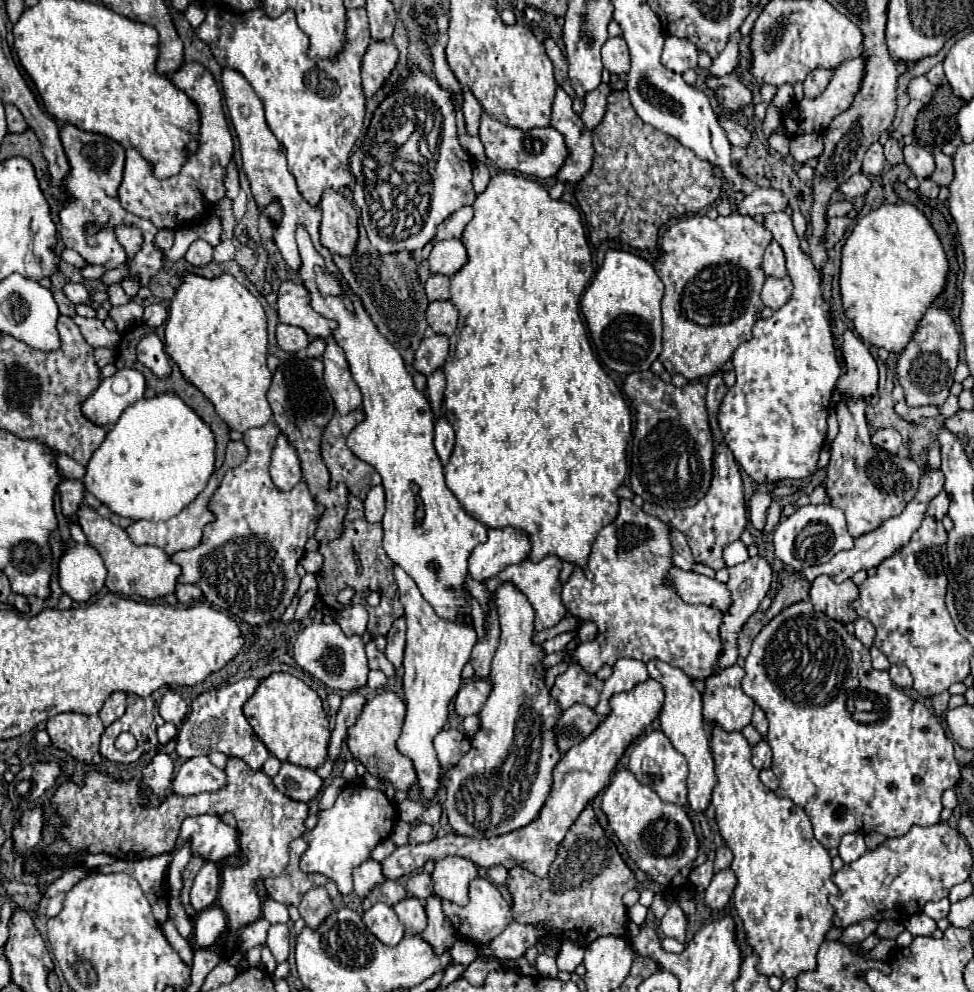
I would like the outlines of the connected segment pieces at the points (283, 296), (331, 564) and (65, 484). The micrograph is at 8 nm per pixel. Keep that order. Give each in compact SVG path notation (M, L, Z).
M284 281L278 289L278 319L284 325L302 327L310 337L322 339L328 339L336 327L334 321L322 317L310 307L310 297L304 285L292 281Z
M348 495L348 513L344 517L344 531L336 541L320 545L320 555L324 557L324 563L320 571L316 573L318 581L318 593L320 599L326 605L334 605L332 609L342 609L342 605L336 601L336 593L352 587L356 591L356 597L362 593L364 587L370 587L372 591L380 593L380 605L378 607L368 607L370 621L368 621L368 631L372 635L386 635L388 629L396 619L400 619L404 613L394 611L394 605L398 601L398 589L394 583L392 567L394 563L386 557L382 549L382 525L380 523L368 523L364 519L364 505L358 497Z
M62 477L62 481L58 483L58 493L60 493L60 501L62 501L62 513L76 521L76 511L84 499L84 485L80 479L68 479Z

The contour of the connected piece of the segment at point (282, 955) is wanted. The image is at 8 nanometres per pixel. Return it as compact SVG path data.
M272 925L268 929L266 945L272 951L276 963L286 961L288 953L290 953L290 931L288 931L288 925Z

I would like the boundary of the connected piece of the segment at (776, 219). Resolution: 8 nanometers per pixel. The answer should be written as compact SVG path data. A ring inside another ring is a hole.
M784 211L768 213L764 227L774 235L774 239L786 253L786 269L794 283L794 293L790 301L786 301L770 319L758 319L754 325L754 337L740 345L732 355L736 385L728 389L718 413L718 425L724 433L726 445L730 447L738 465L758 485L778 483L782 479L796 481L816 473L818 455L826 439L826 419L832 391L838 377L842 375L840 363L836 359L832 321L828 319L830 303L822 291L820 273L812 265L810 255L800 249L800 239L792 227L790 215Z

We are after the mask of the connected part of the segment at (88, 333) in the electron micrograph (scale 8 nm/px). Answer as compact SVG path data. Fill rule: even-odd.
M74 315L72 321L78 325L80 333L84 335L86 343L96 347L106 347L106 349L116 349L120 343L120 333L118 331L108 331L100 319L84 319Z

